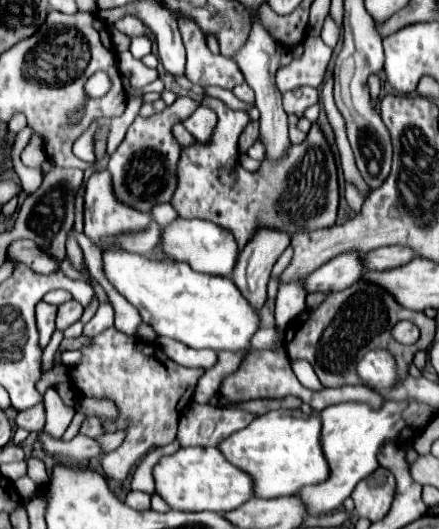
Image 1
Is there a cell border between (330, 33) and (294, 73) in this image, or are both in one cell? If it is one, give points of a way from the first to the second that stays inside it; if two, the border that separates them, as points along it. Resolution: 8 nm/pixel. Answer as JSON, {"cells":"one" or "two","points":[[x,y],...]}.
{"cells":"two","points":[[320,36],[322,38],[322,41],[324,41],[324,43],[328,47],[331,47],[333,50]]}

